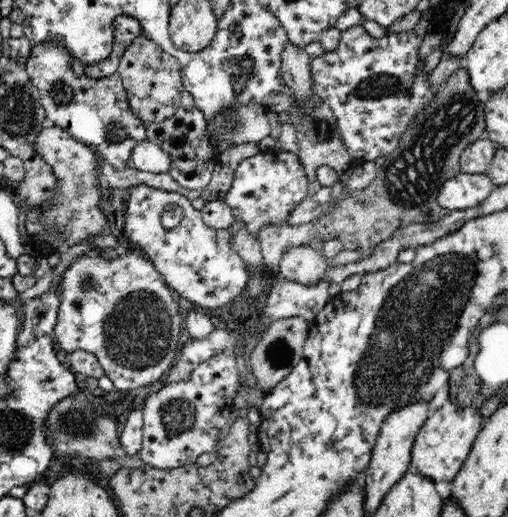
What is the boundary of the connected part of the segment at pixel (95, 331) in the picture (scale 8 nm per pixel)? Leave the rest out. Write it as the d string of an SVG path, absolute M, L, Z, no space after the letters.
M125 243L116 258L110 260L80 254L62 272L60 282L54 285L60 299L54 326L54 337L58 344L71 354L77 350L94 354L117 391L128 392L160 381L164 372L172 366L182 318L178 314L178 305L172 299L170 287L151 259L137 246Z

